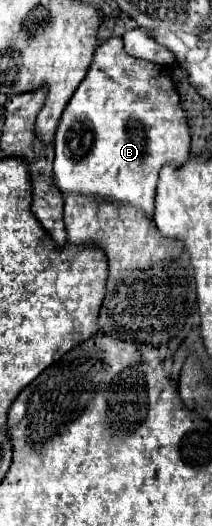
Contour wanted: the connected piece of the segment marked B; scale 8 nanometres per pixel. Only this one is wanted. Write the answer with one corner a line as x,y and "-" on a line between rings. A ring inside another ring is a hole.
110,37
100,43
84,81
64,107
54,145
54,177
62,195
86,193
90,197
130,203
152,217
160,167
166,163
180,165
190,157
190,125
180,107
180,97
170,79
170,71
162,65
130,57
124,51
122,37

